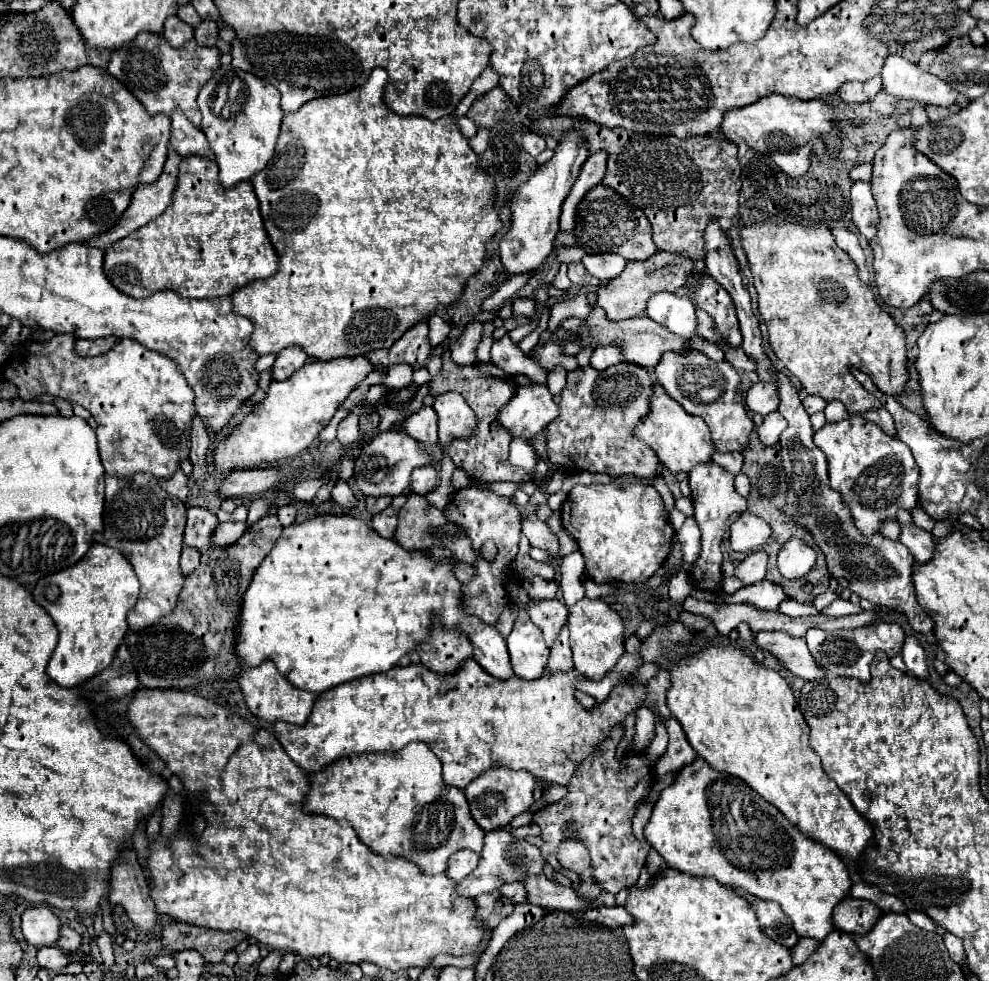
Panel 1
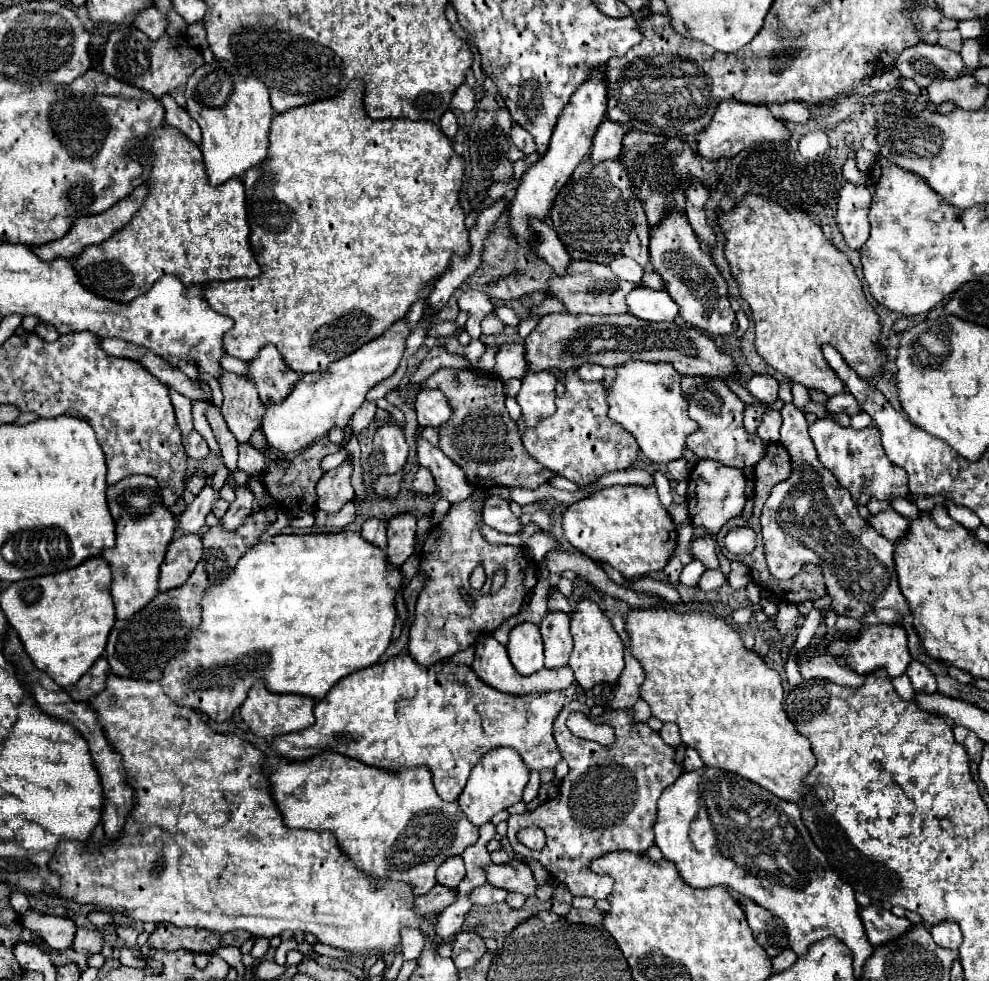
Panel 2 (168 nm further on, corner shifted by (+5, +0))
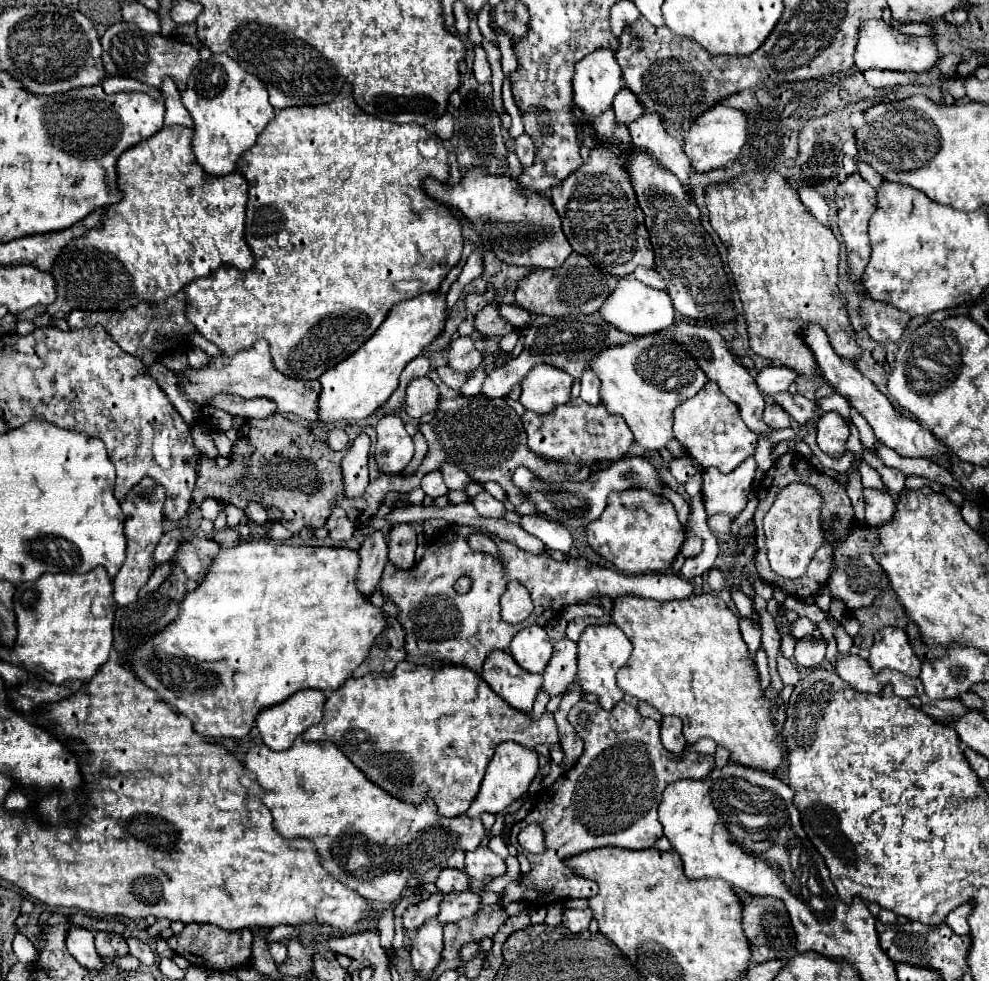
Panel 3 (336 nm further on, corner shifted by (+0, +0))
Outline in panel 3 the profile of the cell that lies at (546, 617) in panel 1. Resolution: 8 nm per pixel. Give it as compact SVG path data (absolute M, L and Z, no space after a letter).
M569 638L555 642L549 666L543 672L543 688L549 696L561 694L573 682L577 672L577 644Z

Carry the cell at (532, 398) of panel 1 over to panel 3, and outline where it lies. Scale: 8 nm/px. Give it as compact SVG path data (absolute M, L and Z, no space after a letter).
M535 366L521 382L521 404L535 414L549 414L569 400L573 376L553 366Z

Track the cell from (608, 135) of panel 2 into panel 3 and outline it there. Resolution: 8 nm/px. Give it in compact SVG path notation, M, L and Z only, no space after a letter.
M625 88L613 100L613 110L617 116L617 124L623 124L623 126L629 126L633 120L637 120L643 114L643 106L637 102L633 92Z

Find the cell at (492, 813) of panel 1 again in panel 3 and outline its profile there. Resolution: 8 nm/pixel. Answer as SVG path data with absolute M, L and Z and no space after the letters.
M501 742L501 746L497 746L495 756L491 758L491 762L485 770L481 790L475 796L473 804L469 806L467 816L469 818L479 818L483 812L491 812L491 814L503 812L513 800L521 798L527 792L527 788L529 788L531 780L535 778L537 770L539 770L539 762L537 762L537 752L535 750L523 748L521 744L515 744L515 742Z

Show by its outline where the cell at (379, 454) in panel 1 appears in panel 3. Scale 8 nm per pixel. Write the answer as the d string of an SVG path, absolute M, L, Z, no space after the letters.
M387 414L377 422L375 460L385 474L399 474L413 458L413 440L399 416Z

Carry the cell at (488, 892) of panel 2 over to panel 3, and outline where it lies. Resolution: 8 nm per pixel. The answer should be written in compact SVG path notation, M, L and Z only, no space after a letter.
M473 890L457 892L457 894L445 894L445 902L441 904L441 914L437 916L441 924L457 922L459 918L477 914L481 908L481 896Z

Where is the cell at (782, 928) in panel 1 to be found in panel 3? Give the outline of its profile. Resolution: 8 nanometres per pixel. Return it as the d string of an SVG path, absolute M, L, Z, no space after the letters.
M751 898L749 904L743 908L743 930L753 948L753 962L767 962L767 960L791 960L795 950L795 934L789 922L789 914L781 900L775 898Z

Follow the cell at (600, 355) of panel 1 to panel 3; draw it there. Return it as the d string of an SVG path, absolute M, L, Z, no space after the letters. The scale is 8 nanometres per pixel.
M585 370L581 376L581 398L589 404L599 404L601 402L601 382L593 370Z

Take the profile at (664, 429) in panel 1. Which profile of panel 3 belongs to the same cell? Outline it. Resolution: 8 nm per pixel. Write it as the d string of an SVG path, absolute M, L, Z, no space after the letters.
M643 336L637 342L603 350L601 356L597 356L589 364L589 368L601 380L601 400L607 406L607 410L611 414L619 414L625 418L635 440L643 448L657 450L657 452L667 448L667 444L671 440L675 440L673 430L671 430L675 406L679 406L681 402L691 398L707 382L705 374L701 374L701 370L697 370L697 362L693 362L693 358L689 358L689 354L685 354L685 350L681 350L681 346L669 346L669 342L657 342L655 336Z

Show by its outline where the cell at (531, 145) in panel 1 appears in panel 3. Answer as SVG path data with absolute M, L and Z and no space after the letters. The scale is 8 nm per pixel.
M521 134L515 142L517 142L517 148L515 148L517 158L521 160L523 166L531 166L531 164L533 164L533 158L535 158L535 146L533 146L533 140L531 140L527 134Z

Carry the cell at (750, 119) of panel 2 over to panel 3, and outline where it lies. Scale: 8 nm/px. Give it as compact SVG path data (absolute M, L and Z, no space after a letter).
M717 104L705 114L701 114L701 118L697 118L697 122L693 122L691 128L683 132L683 138L685 138L683 150L687 158L693 162L693 168L697 172L725 168L729 162L737 158L743 144L747 142L747 116L737 108Z

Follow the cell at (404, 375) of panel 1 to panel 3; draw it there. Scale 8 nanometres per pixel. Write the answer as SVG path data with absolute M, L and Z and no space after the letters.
M381 530L371 532L359 548L361 566L359 566L359 574L357 574L357 588L365 596L371 596L377 582L381 580L383 568L387 564L387 550L389 550L387 540Z

